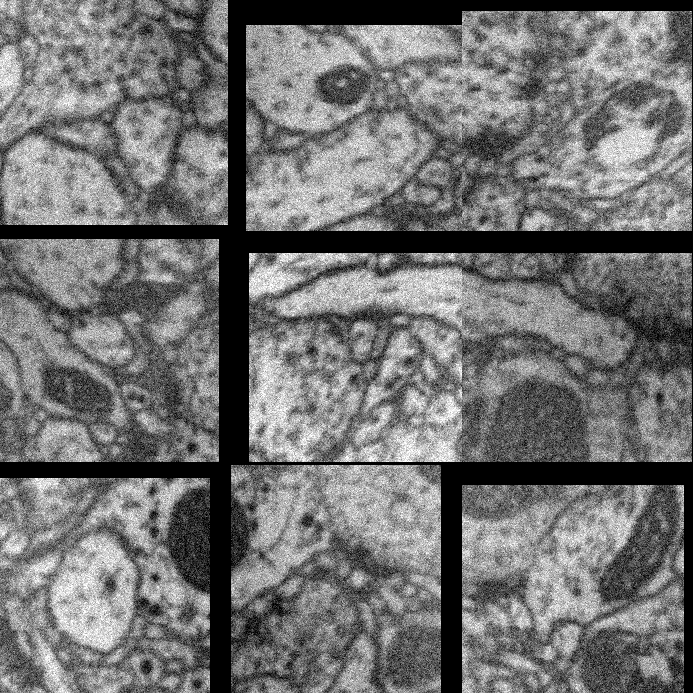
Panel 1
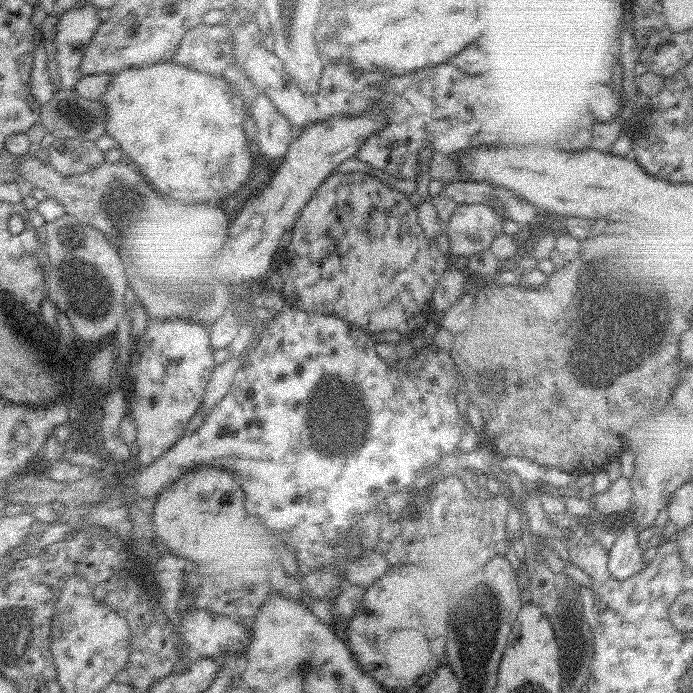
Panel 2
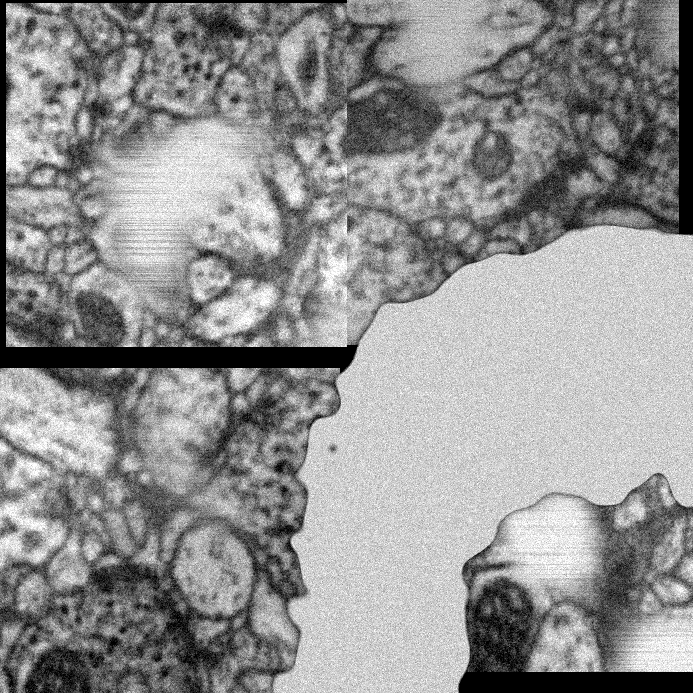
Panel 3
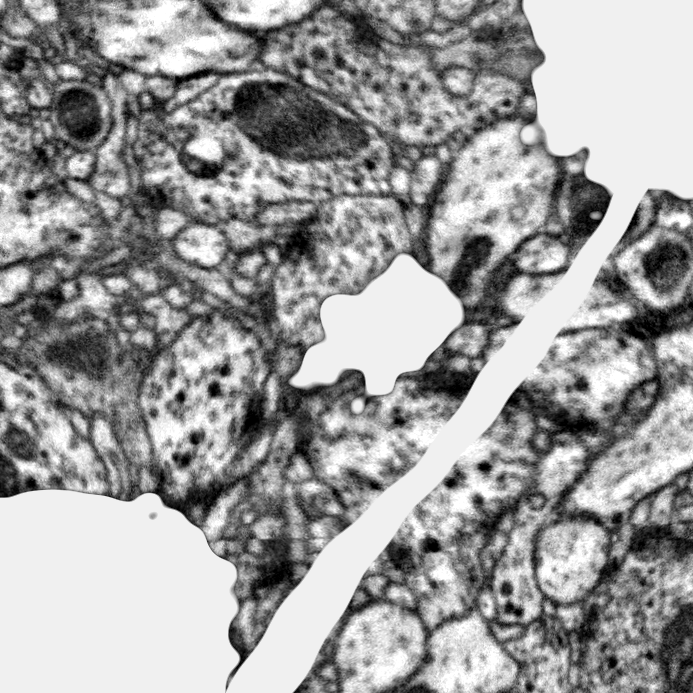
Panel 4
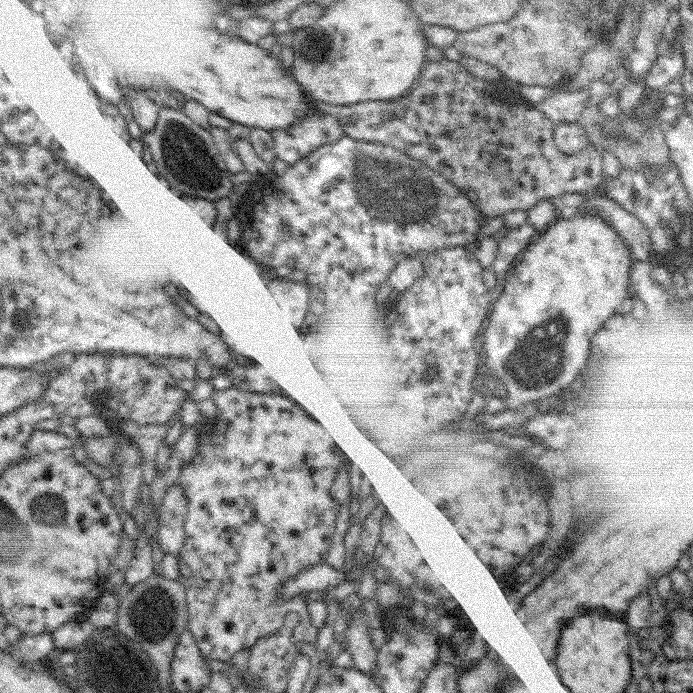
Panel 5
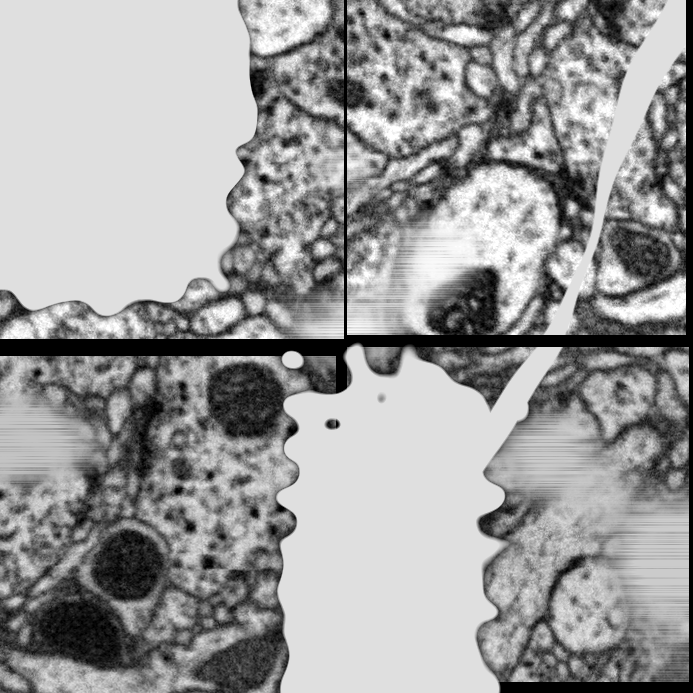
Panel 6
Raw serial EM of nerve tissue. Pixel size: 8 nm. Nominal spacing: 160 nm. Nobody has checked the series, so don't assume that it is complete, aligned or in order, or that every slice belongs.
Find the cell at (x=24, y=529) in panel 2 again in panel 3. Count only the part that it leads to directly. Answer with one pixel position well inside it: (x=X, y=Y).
(x=32, y=594)

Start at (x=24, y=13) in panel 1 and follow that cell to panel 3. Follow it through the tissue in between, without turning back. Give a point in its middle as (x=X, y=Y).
(x=191, y=49)

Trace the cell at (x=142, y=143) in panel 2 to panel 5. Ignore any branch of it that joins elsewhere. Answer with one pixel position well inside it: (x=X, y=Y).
(x=537, y=334)

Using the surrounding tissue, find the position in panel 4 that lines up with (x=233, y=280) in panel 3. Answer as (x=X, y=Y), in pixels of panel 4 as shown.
(x=504, y=265)

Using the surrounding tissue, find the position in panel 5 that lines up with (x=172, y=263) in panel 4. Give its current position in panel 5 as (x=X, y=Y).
(x=225, y=360)

